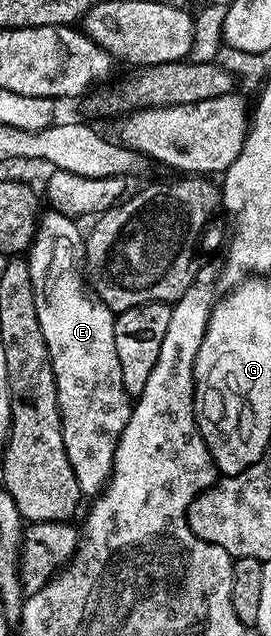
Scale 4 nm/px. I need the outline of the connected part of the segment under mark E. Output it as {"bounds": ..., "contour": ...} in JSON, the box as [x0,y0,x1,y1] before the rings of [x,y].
{"bounds":[25,208,133,496],"contour":[[[54,208],[48,211],[48,214],[46,211],[40,217],[35,239],[31,241],[31,249],[26,251],[25,257],[37,304],[37,324],[41,324],[41,336],[45,336],[55,377],[65,452],[69,456],[73,476],[77,476],[80,495],[97,496],[107,487],[111,478],[113,456],[117,452],[121,432],[125,432],[125,424],[129,424],[133,398],[125,392],[125,384],[121,384],[121,360],[117,360],[115,347],[116,315],[104,302],[89,293],[89,282],[84,270],[87,257],[84,231],[79,231],[80,223],[76,219]]]}

